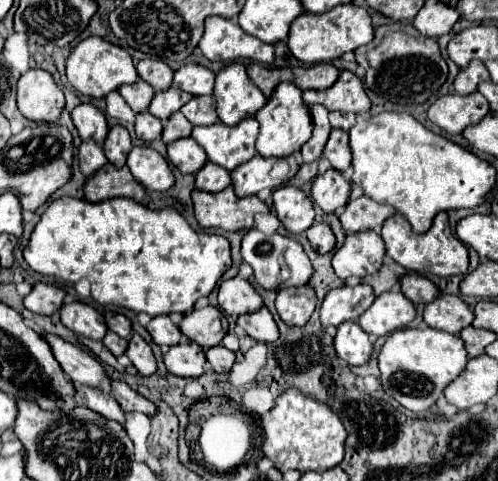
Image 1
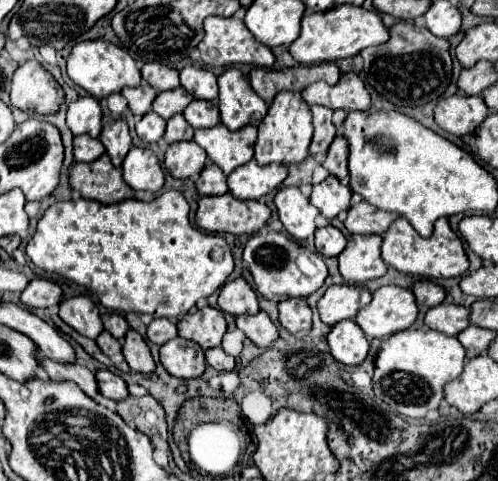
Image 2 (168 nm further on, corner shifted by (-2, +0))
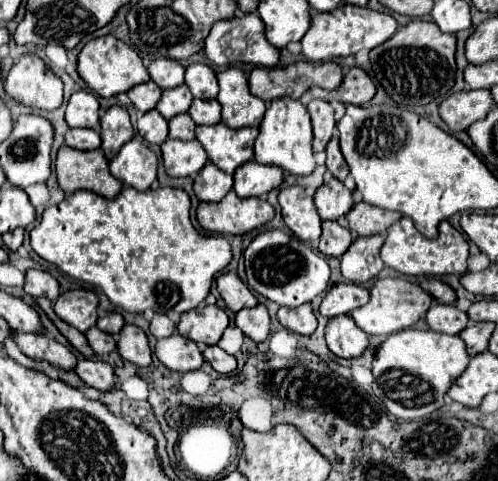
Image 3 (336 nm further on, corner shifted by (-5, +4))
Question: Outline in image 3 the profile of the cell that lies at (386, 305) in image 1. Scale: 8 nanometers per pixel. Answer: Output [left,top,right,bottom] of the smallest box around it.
[351,278,433,336]

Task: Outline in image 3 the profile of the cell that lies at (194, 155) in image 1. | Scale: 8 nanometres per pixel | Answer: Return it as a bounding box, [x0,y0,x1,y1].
[161,140,207,176]

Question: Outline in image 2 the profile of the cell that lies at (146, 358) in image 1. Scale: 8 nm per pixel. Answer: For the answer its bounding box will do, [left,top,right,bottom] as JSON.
[122,330,156,374]

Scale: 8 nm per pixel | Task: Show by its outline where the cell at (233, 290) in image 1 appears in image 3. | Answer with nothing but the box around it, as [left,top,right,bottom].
[217,274,257,312]

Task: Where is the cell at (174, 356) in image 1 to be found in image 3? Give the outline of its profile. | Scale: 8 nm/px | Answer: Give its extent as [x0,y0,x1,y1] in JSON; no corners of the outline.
[155,334,203,372]

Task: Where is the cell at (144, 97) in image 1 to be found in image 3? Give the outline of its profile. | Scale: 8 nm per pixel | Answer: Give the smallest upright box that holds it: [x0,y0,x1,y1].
[127,80,161,112]

